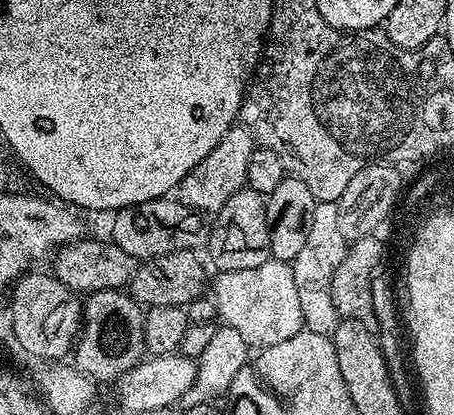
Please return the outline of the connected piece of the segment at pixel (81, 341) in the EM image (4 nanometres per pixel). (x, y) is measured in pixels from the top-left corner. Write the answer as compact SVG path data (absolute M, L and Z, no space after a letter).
M120 289L88 294L83 301L84 321L75 342L76 368L98 382L120 378L146 356L145 313L134 297Z

